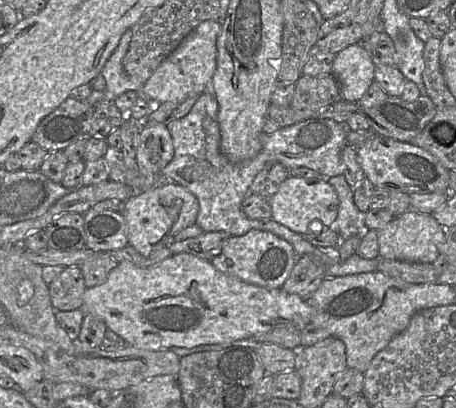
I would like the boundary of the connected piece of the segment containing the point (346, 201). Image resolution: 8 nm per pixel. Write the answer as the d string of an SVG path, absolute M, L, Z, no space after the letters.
M344 175L325 178L336 190L339 200L338 214L335 220L335 229L341 240L364 233L365 213L358 210L354 203L353 188L351 188Z

